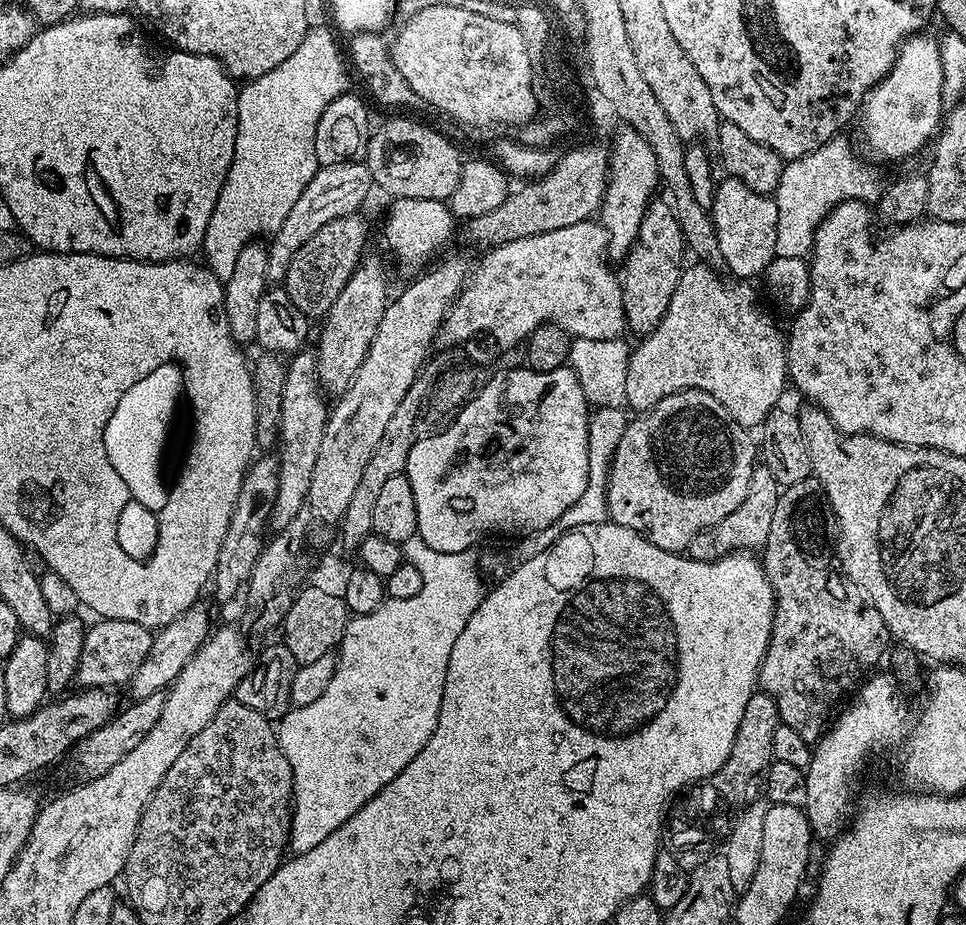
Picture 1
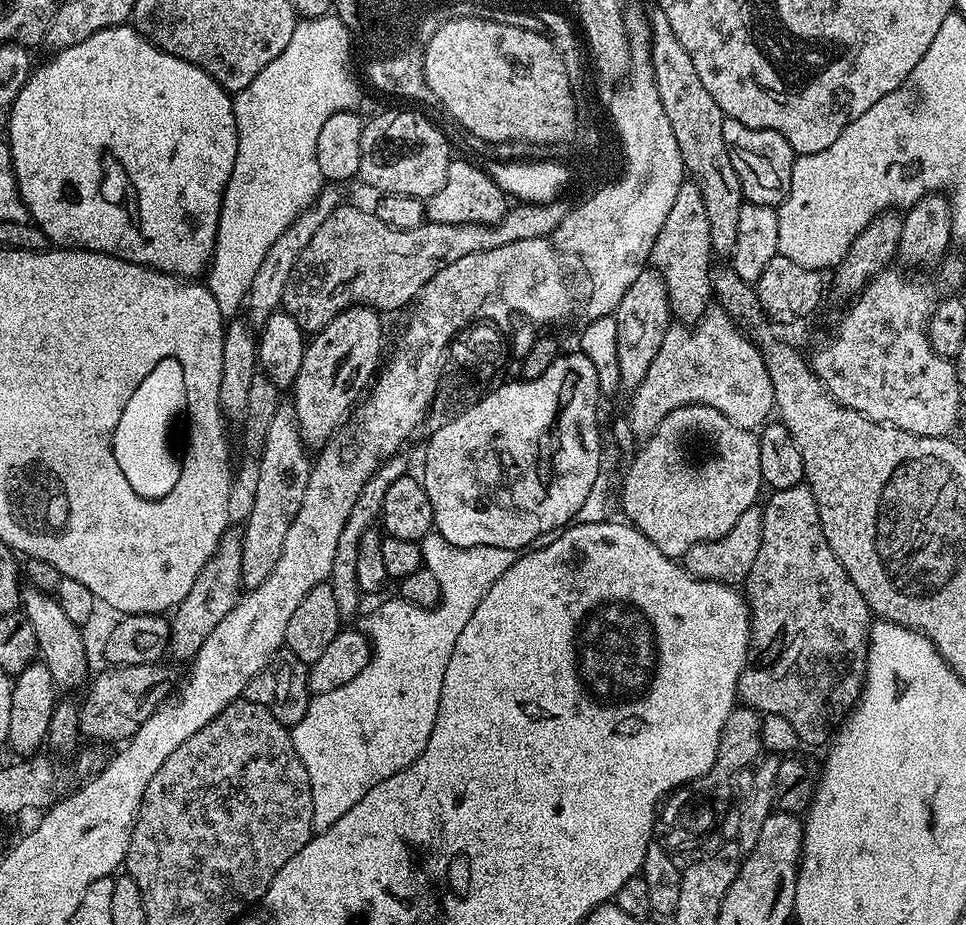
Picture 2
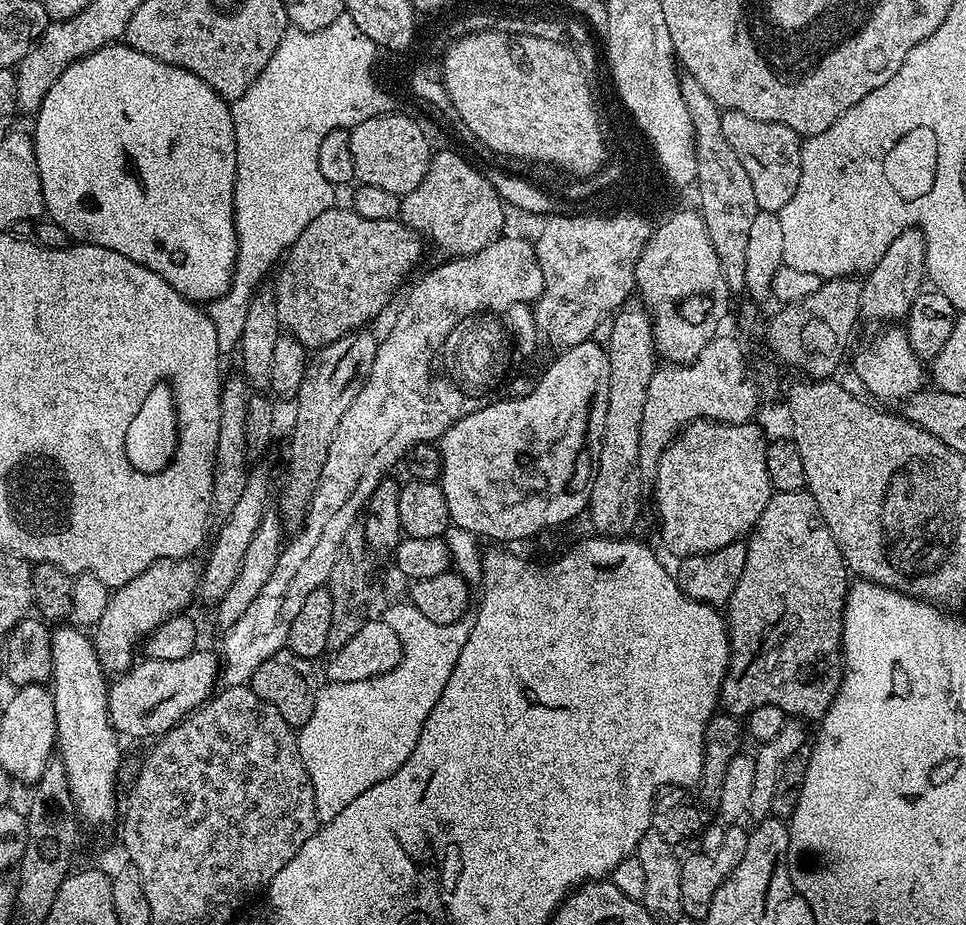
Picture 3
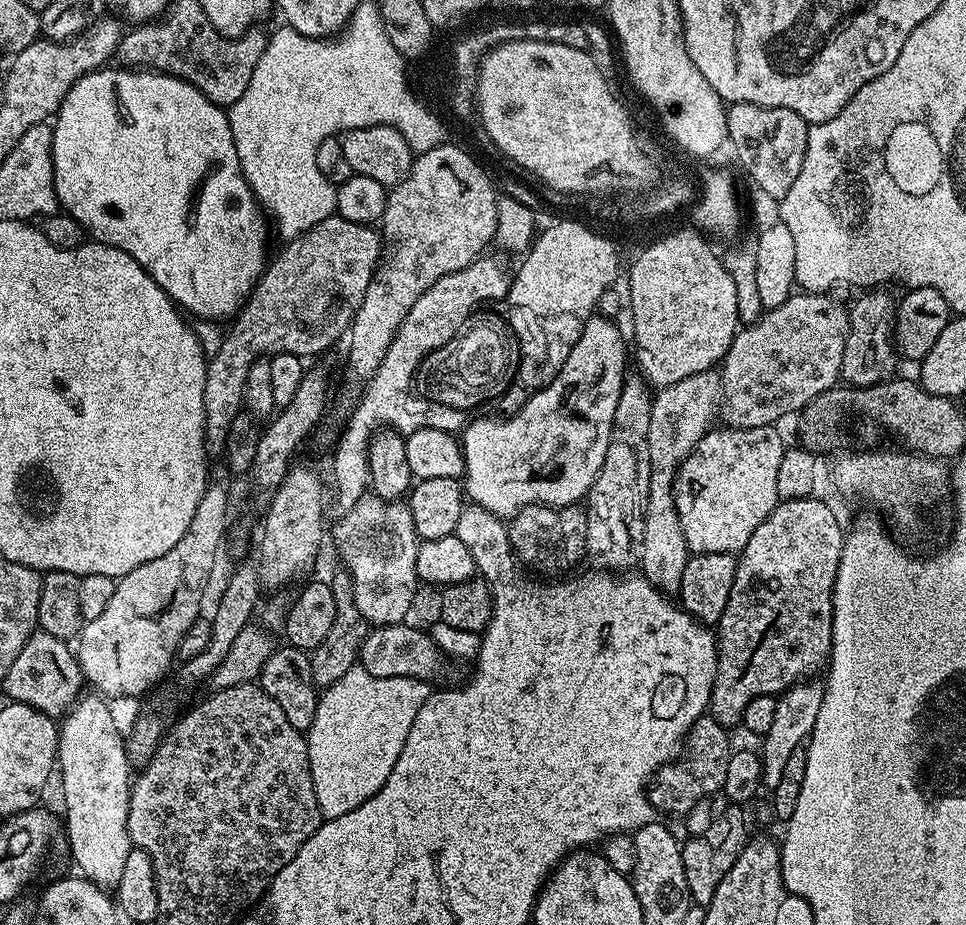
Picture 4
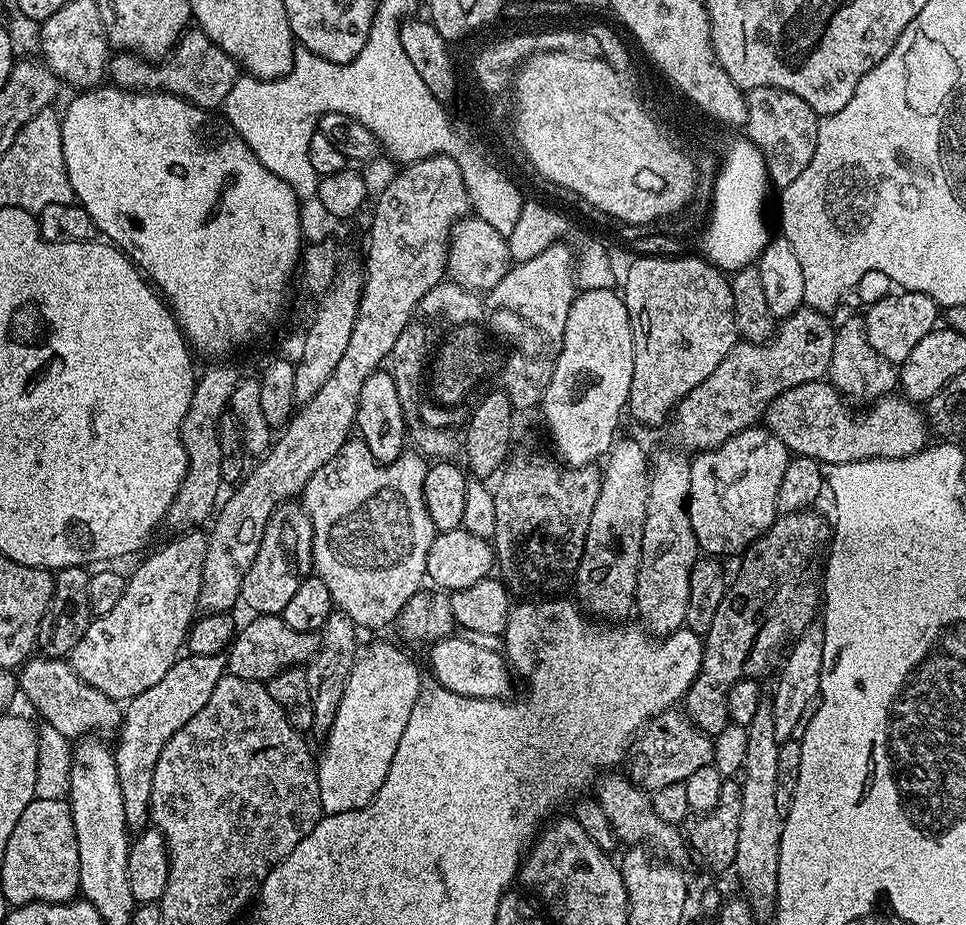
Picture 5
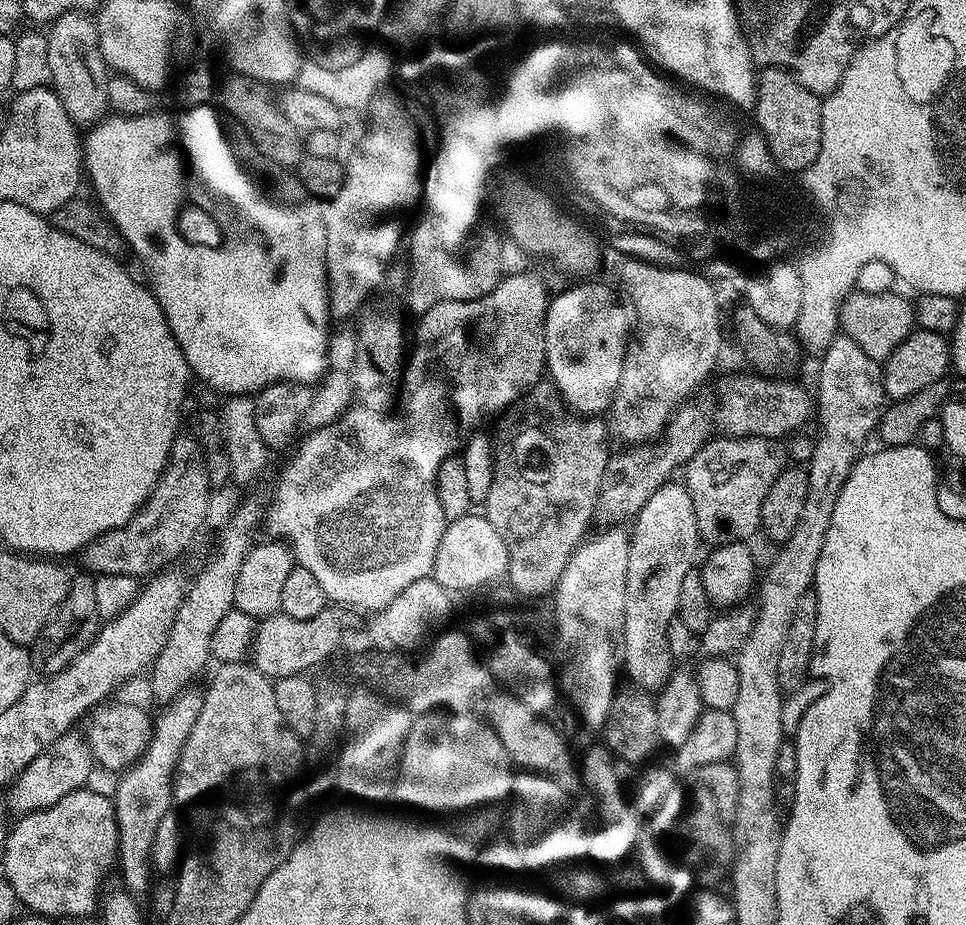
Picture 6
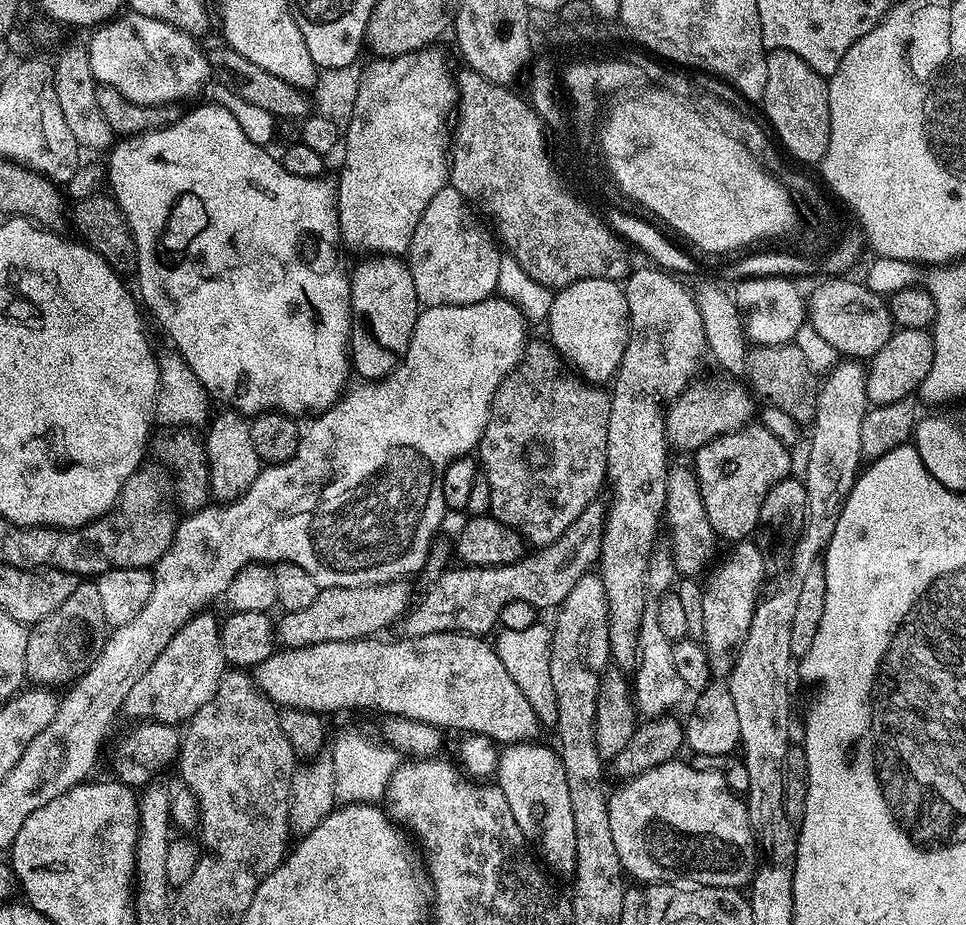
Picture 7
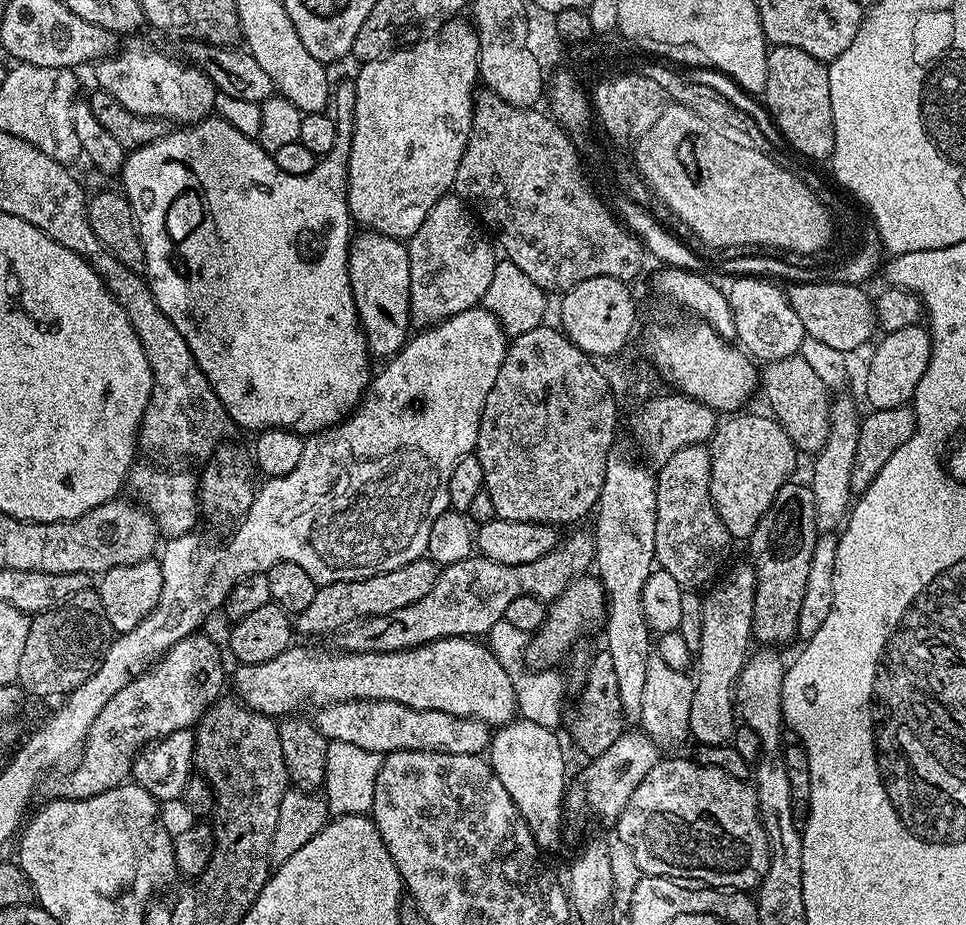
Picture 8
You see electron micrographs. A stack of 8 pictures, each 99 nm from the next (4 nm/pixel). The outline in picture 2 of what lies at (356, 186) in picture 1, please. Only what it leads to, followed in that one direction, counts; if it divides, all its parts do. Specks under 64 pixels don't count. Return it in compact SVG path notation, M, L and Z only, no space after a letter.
M321 187L320 195L290 225L286 230L286 234L281 234L278 242L274 242L274 246L270 246L270 251L267 252L266 258L262 258L262 263L259 264L258 271L254 274L254 282L250 282L250 290L246 301L246 316L248 312L249 317L247 316L247 319L253 325L264 325L270 316L283 305L286 286L290 282L290 274L294 270L298 258L302 258L302 250L306 250L310 238L314 238L314 234L318 234L318 226L322 226L322 222L326 222L329 214L340 207L342 203L342 197L340 197L340 192L336 188L339 187Z

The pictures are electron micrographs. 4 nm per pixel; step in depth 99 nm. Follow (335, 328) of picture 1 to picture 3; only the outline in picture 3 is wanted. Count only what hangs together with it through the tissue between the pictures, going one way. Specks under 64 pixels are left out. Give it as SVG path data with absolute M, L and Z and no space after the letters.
M372 330L347 332L309 359L308 369L302 378L302 390L298 390L294 401L296 421L292 424L292 437L288 440L288 481L280 492L278 515L285 529L299 530L304 525L318 478L322 478L322 466L326 466L326 454L330 454L334 430L338 430L338 422L342 422L342 414L346 414L350 402L358 398L358 390L362 390L370 374L370 366L374 366L378 336L368 331Z

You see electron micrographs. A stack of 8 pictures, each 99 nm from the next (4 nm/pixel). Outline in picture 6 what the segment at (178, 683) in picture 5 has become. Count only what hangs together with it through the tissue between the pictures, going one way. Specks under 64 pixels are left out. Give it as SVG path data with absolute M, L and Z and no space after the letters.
M185 690L163 705L160 713L155 713L152 737L141 754L131 766L124 769L114 791L116 805L116 825L118 826L118 846L115 859L120 864L120 876L125 892L137 898L147 897L154 883L152 867L152 843L158 822L169 815L173 807L172 781L176 775L176 763L180 748L186 746L186 737L194 727L198 714L202 714L203 691Z

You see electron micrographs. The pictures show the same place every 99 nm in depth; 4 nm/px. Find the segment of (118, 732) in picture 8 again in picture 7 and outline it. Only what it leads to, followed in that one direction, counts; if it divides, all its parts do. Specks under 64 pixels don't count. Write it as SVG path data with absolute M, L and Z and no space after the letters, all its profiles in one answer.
M210 611L196 612L184 623L180 632L176 632L174 638L170 638L166 650L162 650L162 654L158 654L154 666L150 666L150 670L146 670L146 674L142 674L142 678L138 678L138 682L134 682L134 690L130 690L124 703L123 711L125 713L129 712L130 715L136 716L132 718L156 720L159 724L180 726L191 720L193 714L198 710L202 710L202 706L206 706L206 702L210 702L210 698L214 698L214 690L226 671L226 661L220 649L221 621L215 620L208 612Z

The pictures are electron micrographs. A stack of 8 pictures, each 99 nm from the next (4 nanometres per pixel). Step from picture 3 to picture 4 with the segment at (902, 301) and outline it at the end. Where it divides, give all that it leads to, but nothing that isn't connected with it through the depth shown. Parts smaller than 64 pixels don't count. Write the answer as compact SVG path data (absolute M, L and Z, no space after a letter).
M868 290L865 296L857 298L848 308L848 333L846 350L842 350L841 377L849 385L865 388L871 384L880 384L889 379L896 368L898 353L894 347L894 329L896 327L896 305L888 292Z

